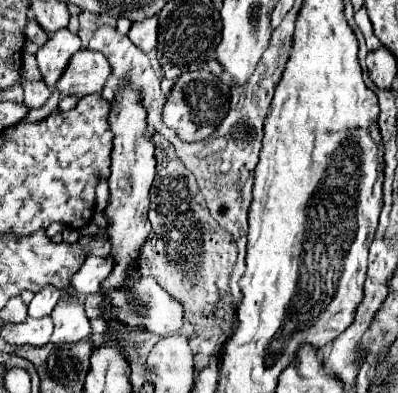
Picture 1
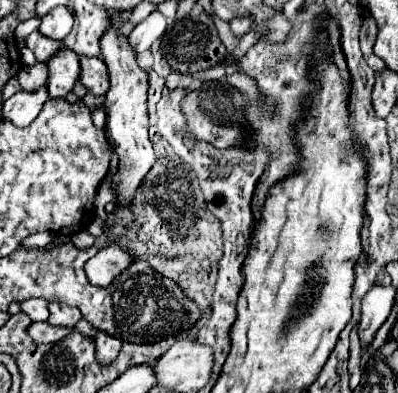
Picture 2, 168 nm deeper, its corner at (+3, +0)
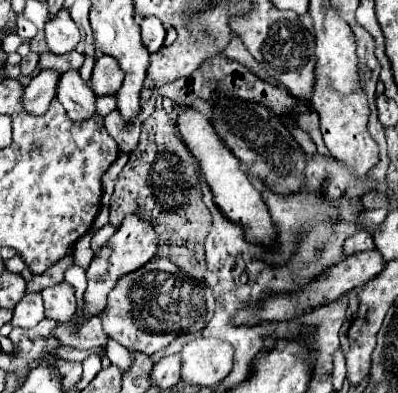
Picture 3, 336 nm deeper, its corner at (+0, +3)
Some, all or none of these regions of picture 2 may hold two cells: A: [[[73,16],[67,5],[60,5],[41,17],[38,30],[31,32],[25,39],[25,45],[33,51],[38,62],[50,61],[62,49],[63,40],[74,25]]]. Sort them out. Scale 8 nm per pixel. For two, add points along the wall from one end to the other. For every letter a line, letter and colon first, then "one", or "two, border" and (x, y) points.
A: two, border (38, 29), (44, 35), (62, 41)

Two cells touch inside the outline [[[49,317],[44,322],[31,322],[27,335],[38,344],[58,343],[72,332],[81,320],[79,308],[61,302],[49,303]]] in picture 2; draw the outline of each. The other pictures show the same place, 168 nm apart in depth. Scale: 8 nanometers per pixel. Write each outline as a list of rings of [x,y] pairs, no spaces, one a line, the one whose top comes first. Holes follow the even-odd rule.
[[[61,302],[49,303],[48,310],[50,313],[46,321],[51,326],[74,329],[82,318],[79,308]]]
[[[47,321],[31,322],[26,328],[27,335],[38,344],[58,343],[65,339],[72,332],[72,329],[51,326]]]

